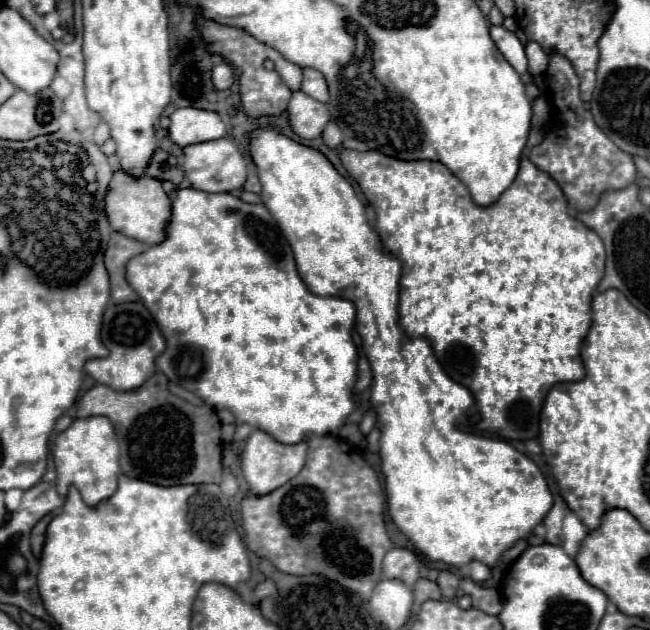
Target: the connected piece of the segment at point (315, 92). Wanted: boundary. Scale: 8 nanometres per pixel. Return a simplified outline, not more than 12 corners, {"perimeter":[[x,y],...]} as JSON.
{"perimeter":[[312,68],[302,70],[302,92],[328,102],[324,76]]}

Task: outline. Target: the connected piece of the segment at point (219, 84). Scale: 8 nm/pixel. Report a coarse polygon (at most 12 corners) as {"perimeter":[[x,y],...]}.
{"perimeter":[[228,62],[216,64],[212,82],[218,90],[234,84],[236,76]]}

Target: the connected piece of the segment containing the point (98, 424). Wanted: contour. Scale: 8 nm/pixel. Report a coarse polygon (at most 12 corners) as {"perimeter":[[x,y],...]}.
{"perimeter":[[78,418],[56,436],[56,488],[88,506],[118,488],[114,426]]}

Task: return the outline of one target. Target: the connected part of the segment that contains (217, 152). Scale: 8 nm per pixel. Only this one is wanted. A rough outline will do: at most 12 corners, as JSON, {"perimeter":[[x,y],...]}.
{"perimeter":[[230,138],[184,148],[196,190],[234,192],[246,156]]}

